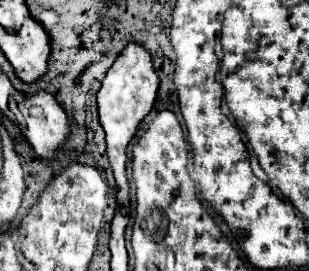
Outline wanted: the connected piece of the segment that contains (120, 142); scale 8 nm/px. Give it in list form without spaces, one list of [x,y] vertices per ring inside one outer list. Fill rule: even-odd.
[[[126,46],[124,54],[116,58],[112,68],[108,70],[106,78],[102,80],[102,88],[98,92],[98,112],[100,112],[100,124],[106,132],[106,154],[110,160],[110,166],[114,170],[114,178],[118,184],[118,204],[120,206],[130,206],[128,198],[128,182],[126,182],[126,148],[130,140],[134,138],[140,122],[148,116],[148,112],[154,106],[158,92],[158,76],[152,66],[150,54],[142,46]]]

